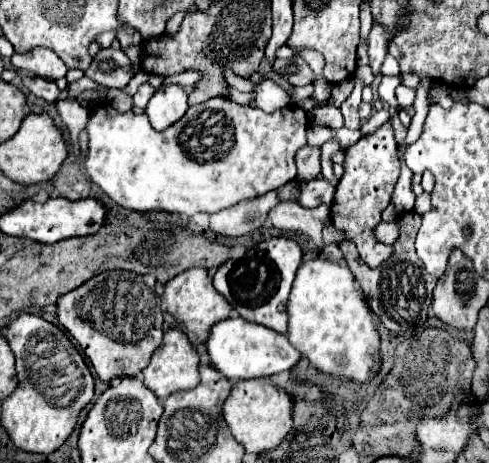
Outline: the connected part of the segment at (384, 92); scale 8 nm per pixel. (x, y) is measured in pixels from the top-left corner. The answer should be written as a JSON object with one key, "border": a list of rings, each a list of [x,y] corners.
{"border":[[[383,76],[381,78],[381,84],[379,84],[379,96],[383,102],[387,102],[391,108],[395,108],[397,112],[401,110],[397,98],[395,98],[395,88],[401,84],[401,78],[399,76]]]}

